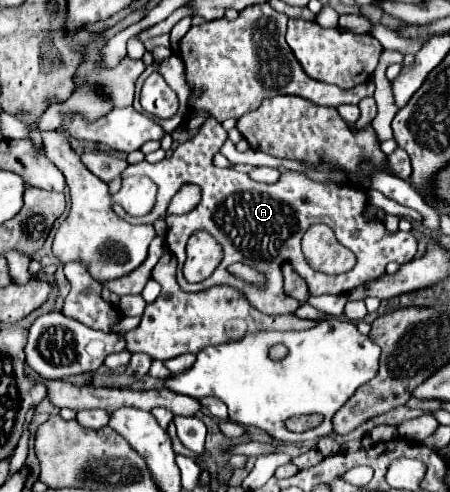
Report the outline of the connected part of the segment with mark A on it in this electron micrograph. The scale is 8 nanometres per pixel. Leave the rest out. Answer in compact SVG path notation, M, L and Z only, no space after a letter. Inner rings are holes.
M208 116L204 120L204 124L196 130L194 138L180 144L172 152L172 156L164 158L158 164L150 164L150 162L142 160L140 164L128 166L118 178L114 178L108 184L112 194L120 190L120 182L124 178L134 176L134 174L148 176L150 180L154 180L158 184L158 202L154 206L154 212L150 212L148 216L132 218L124 212L124 208L120 204L112 206L112 210L130 224L154 224L162 214L166 214L170 198L180 190L182 184L192 182L192 184L198 184L202 188L202 202L192 212L182 214L182 216L166 214L166 226L168 226L166 244L168 244L168 250L178 260L178 284L184 292L200 292L200 290L206 290L214 284L230 284L230 286L236 286L238 290L242 290L260 312L264 312L264 314L286 314L288 312L290 314L298 308L298 300L294 300L292 296L288 296L284 292L282 270L280 270L282 262L292 264L292 268L306 280L312 296L322 296L322 294L346 294L346 292L350 292L350 290L354 290L370 280L380 278L384 274L388 262L406 264L414 258L416 238L412 236L412 232L398 230L396 234L388 234L384 226L376 226L374 222L368 222L364 218L366 192L356 188L356 186L320 184L320 182L308 180L304 174L298 174L298 172L282 174L276 184L260 184L260 182L250 180L248 174L214 166L214 162L212 162L214 154L220 150L226 136L228 134L220 126L220 122L214 120L212 116ZM320 222L328 224L334 230L336 240L354 252L356 266L350 272L331 276L322 274L322 272L312 270L306 264L306 260L302 258L300 240L312 224L320 224ZM198 230L210 232L216 238L216 242L222 246L224 256L222 256L222 262L218 264L218 268L214 270L212 276L208 276L202 282L192 284L184 278L182 266L186 262L188 238ZM234 262L244 262L244 264L256 268L260 274L264 274L266 276L264 286L256 288L254 284L248 284L242 278L234 278L234 276L224 274L226 268Z

